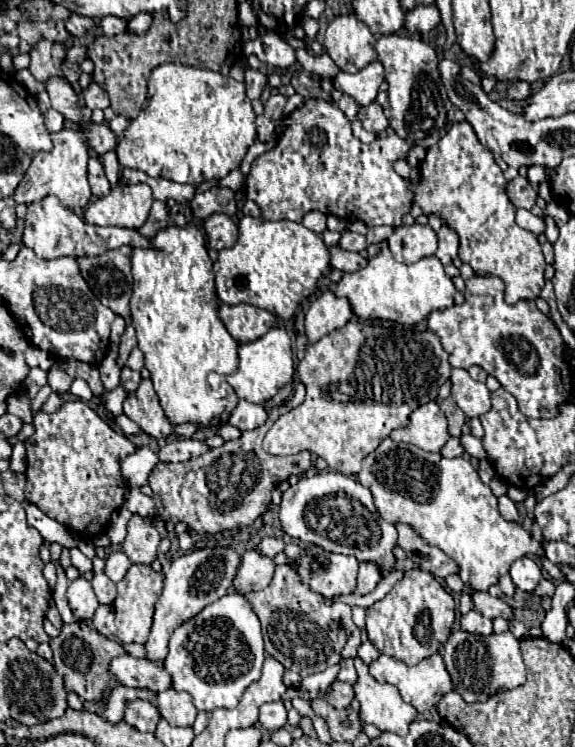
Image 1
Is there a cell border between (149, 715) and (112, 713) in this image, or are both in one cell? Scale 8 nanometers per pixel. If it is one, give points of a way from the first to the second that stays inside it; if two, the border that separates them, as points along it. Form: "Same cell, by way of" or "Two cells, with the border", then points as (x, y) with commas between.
Two cells, with the border (124, 720), (124, 710), (126, 709), (127, 701), (135, 699), (144, 699), (152, 702), (155, 701)

